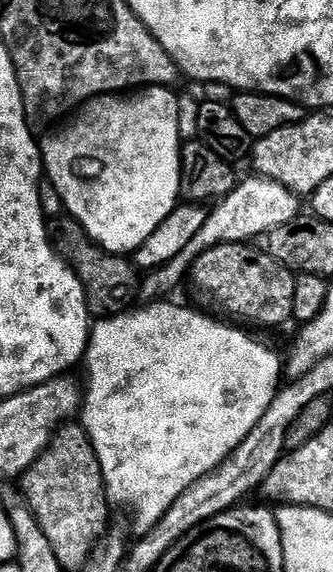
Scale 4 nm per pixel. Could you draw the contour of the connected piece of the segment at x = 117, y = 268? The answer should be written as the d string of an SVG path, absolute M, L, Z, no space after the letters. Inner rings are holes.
M62 218L53 225L52 236L59 256L80 278L91 313L95 317L118 316L133 309L140 296L140 272L125 255L106 252L73 218ZM59 223L59 224L58 224ZM127 260L127 261L126 261ZM134 299L136 301L134 301Z

